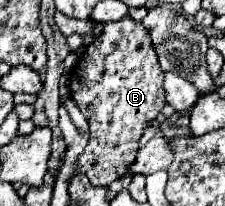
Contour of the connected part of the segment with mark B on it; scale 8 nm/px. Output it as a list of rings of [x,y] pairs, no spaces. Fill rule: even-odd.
[[[130,16],[118,22],[106,22],[102,36],[94,40],[86,48],[82,58],[76,62],[76,66],[70,72],[70,96],[90,124],[90,140],[84,152],[78,156],[78,172],[86,174],[92,184],[108,186],[110,182],[128,174],[136,158],[138,140],[146,124],[154,120],[160,114],[162,106],[166,104],[162,80],[164,80],[164,72],[160,70],[154,46],[148,38],[148,30],[142,22],[136,22]]]

